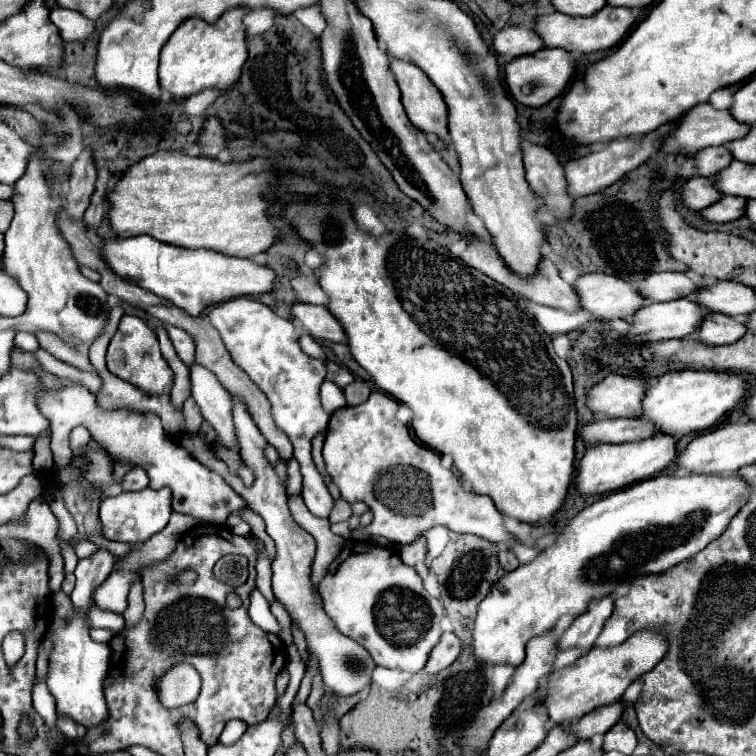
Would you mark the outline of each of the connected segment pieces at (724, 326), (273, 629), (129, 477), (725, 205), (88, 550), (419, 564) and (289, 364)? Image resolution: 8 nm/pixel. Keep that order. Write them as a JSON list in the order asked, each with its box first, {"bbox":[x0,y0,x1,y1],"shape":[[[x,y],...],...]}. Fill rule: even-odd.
[{"bbox":[698,312,744,346],"shape":[[[708,312],[700,322],[698,340],[708,346],[724,346],[740,340],[744,336],[744,322],[740,318],[732,318],[726,314]]]},{"bbox":[248,590,280,634],"shape":[[[254,590],[250,594],[250,606],[248,606],[248,616],[250,620],[260,626],[262,630],[270,632],[270,634],[280,634],[280,624],[274,618],[274,614],[270,612],[270,606],[266,602],[266,598],[258,590]]]},{"bbox":[122,466,148,490],"shape":[[[140,466],[132,468],[124,476],[124,482],[122,482],[122,490],[142,490],[146,486],[148,486],[148,476],[146,476],[144,468],[140,468]]]},{"bbox":[700,196,746,222],"shape":[[[722,196],[718,202],[700,210],[700,218],[706,222],[732,222],[744,216],[744,206],[746,206],[744,198]]]},{"bbox":[74,541,98,558],"shape":[[[79,541],[74,544],[74,550],[76,550],[76,554],[78,554],[78,558],[87,558],[94,554],[96,550],[98,550],[98,546],[94,544],[94,542],[88,541]]]},{"bbox":[400,538,428,578],"shape":[[[420,538],[420,540],[416,540],[414,544],[408,544],[408,546],[404,546],[404,548],[400,550],[400,558],[402,558],[402,562],[408,564],[408,566],[412,566],[412,568],[416,568],[418,574],[420,574],[422,578],[424,578],[426,572],[428,572],[426,564],[424,564],[424,554],[426,554],[424,538]]]},{"bbox":[208,298,334,518],"shape":[[[234,298],[232,302],[222,302],[211,309],[208,318],[211,324],[218,324],[220,338],[228,348],[232,360],[250,376],[250,380],[266,394],[272,406],[272,416],[276,426],[292,440],[294,456],[300,462],[304,476],[302,498],[308,510],[318,518],[328,518],[334,500],[318,474],[312,456],[310,442],[312,438],[326,428],[330,416],[320,404],[320,384],[326,378],[326,364],[318,358],[310,358],[302,352],[298,338],[300,332],[292,320],[276,316],[266,304],[248,298]]]}]

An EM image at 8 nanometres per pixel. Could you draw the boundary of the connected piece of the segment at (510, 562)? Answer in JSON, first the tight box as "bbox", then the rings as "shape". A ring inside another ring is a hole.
{"bbox":[498,550,520,572],"shape":[[[500,550],[500,552],[498,552],[498,560],[500,560],[500,566],[502,566],[506,572],[514,570],[516,566],[520,566],[520,562],[516,560],[516,556],[514,556],[512,550]]]}

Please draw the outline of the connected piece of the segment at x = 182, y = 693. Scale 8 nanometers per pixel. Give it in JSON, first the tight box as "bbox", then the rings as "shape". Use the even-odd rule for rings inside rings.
{"bbox":[158,666,200,708],"shape":[[[174,666],[164,674],[164,678],[158,684],[160,702],[166,708],[178,708],[184,704],[190,704],[200,694],[200,674],[192,666]]]}

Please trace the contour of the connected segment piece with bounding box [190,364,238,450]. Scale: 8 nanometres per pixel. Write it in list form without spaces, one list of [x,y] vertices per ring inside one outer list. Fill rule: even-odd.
[[[190,366],[192,380],[192,398],[202,410],[204,420],[216,430],[222,446],[230,450],[238,450],[238,438],[232,422],[232,396],[224,386],[220,386],[218,378],[204,366]]]

